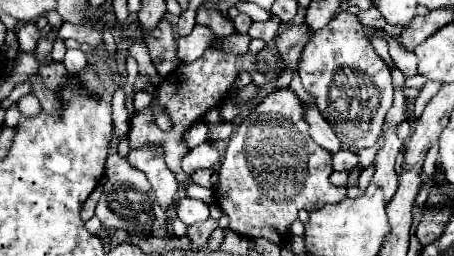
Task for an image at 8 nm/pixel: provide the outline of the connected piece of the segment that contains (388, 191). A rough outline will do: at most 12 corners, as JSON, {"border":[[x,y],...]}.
{"border":[[389,126],[375,156],[373,188],[385,202],[397,190],[395,160],[403,150],[397,126]]}

